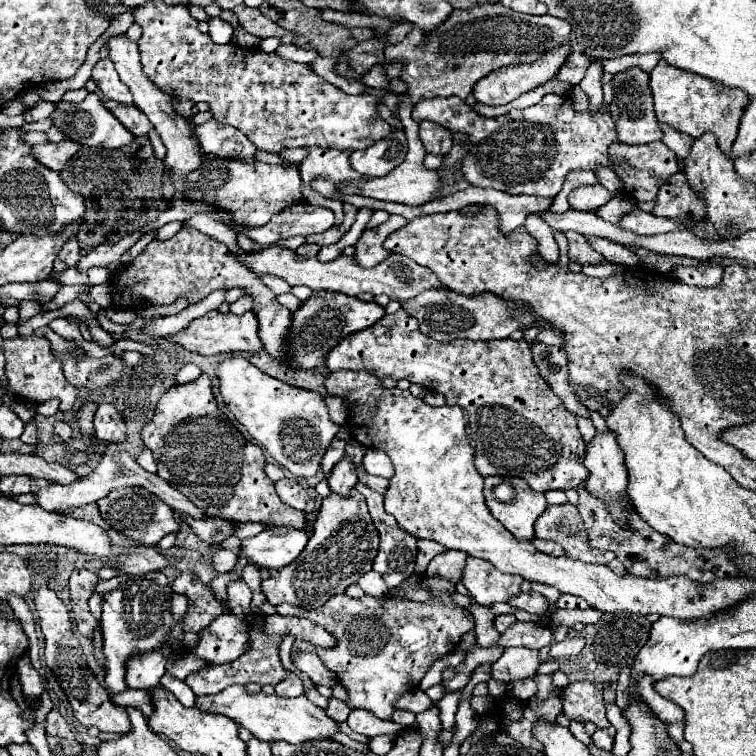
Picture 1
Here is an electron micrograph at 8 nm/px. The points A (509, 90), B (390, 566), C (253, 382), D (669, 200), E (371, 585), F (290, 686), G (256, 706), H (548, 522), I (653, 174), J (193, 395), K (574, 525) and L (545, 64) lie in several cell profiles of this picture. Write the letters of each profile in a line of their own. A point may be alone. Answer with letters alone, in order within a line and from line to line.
A L
B
C
D
E
F
G
H K
I
J

